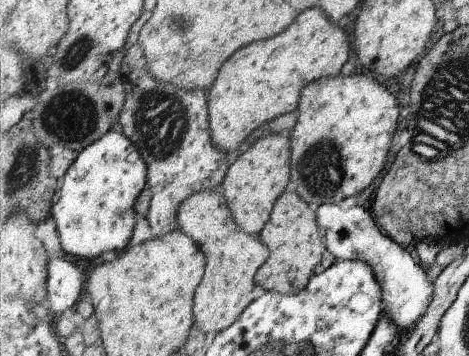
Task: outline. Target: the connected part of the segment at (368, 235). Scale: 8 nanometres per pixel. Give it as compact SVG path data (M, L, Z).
M323 203L320 211L320 229L327 235L328 252L337 260L364 260L370 264L380 283L383 296L383 315L398 327L398 337L409 333L428 309L433 298L433 282L430 281L427 270L420 265L410 249L397 244L387 237L376 226L374 215L363 206L354 205L350 209L342 209L339 204Z

